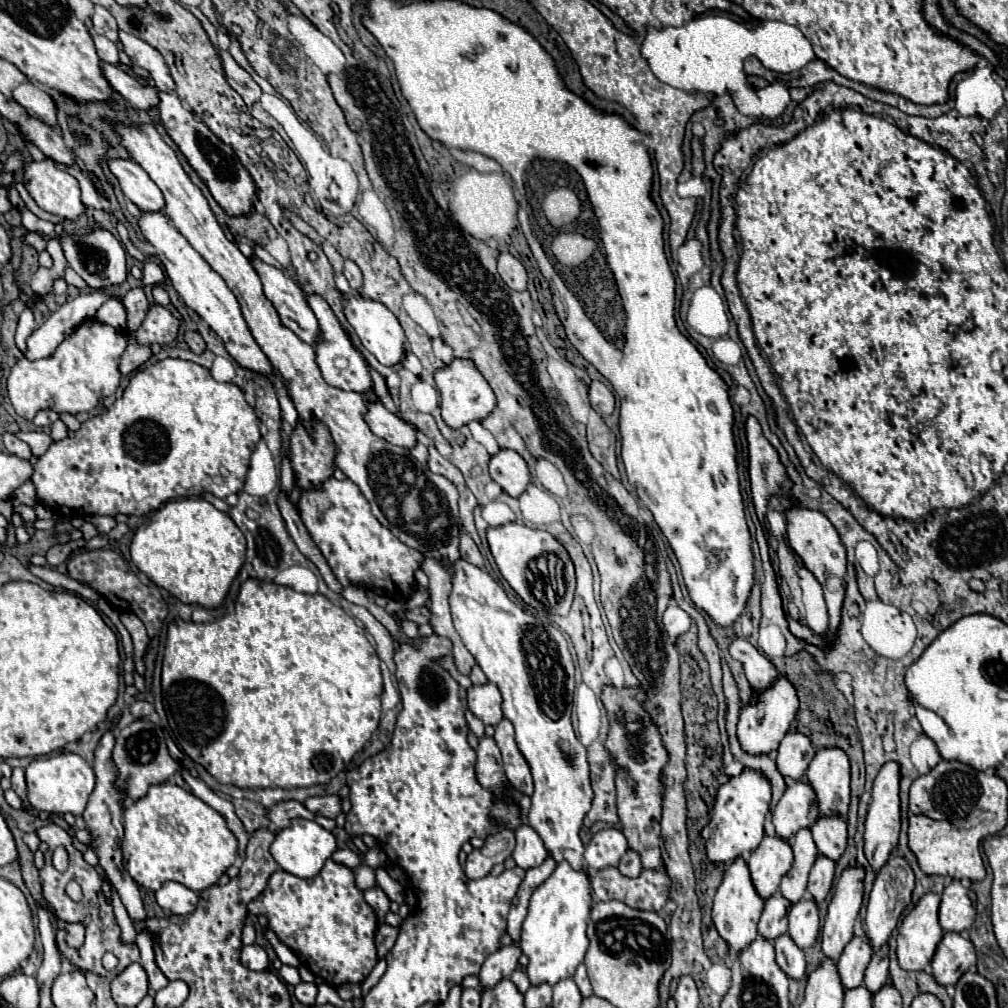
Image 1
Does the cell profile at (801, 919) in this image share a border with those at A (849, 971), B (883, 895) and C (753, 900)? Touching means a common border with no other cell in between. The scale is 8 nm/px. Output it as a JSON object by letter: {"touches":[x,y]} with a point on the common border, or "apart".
{"A":"apart","B":"apart","C":"apart"}

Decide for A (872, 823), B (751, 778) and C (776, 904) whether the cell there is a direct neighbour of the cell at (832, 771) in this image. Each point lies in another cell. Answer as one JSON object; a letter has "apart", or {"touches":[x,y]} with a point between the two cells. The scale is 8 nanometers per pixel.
{"A":"apart","B":"apart","C":"apart"}

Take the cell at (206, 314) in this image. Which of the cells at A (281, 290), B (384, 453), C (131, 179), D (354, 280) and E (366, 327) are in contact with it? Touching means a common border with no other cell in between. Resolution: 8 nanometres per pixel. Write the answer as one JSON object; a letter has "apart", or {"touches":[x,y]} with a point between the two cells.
{"A":"apart","B":{"touches":[225,283]},"C":{"touches":[151,210]},"D":"apart","E":"apart"}

